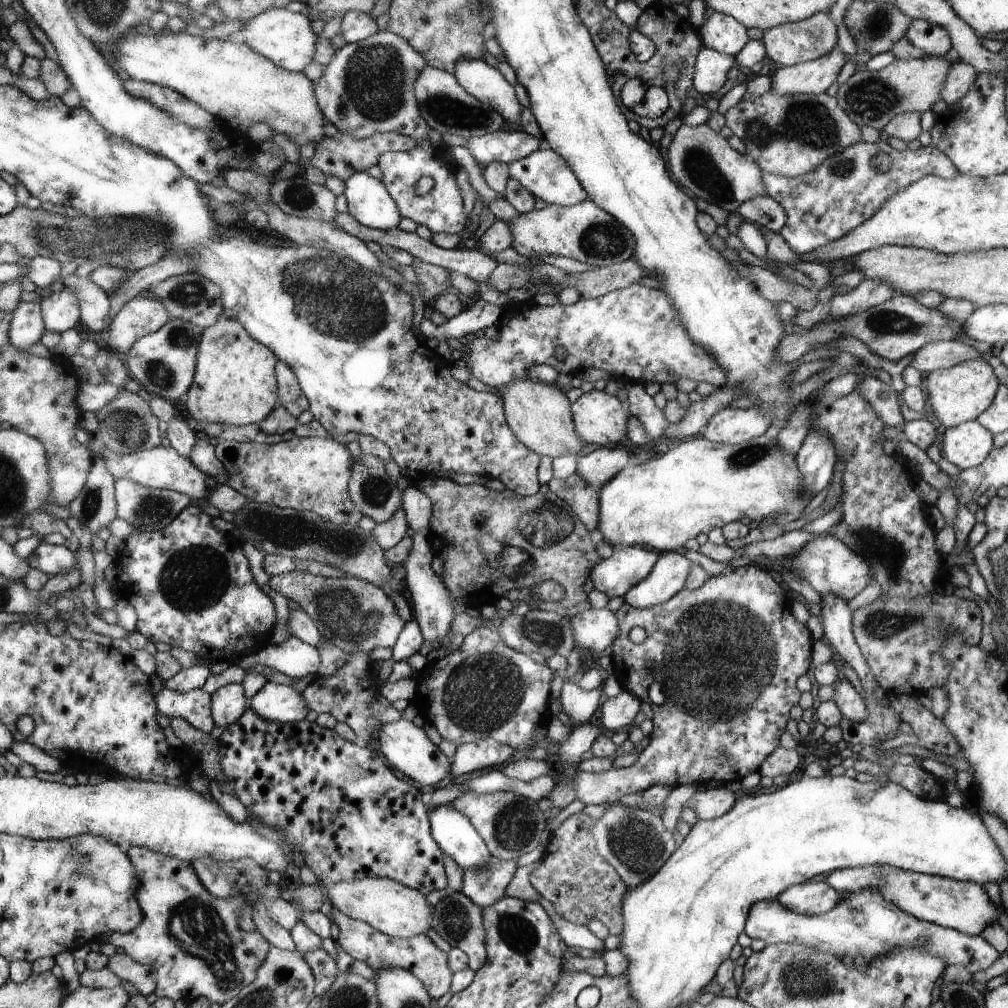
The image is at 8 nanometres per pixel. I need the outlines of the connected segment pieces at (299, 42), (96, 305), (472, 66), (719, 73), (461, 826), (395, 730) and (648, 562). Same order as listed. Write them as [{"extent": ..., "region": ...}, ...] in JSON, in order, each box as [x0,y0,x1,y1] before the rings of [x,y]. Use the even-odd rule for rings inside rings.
[{"extent":[239,7,319,73],"region":[[[276,7],[265,10],[248,21],[246,26],[240,30],[239,39],[246,43],[252,50],[264,55],[276,66],[284,70],[302,73],[312,62],[314,46],[318,44],[319,38],[312,32],[310,20],[302,13],[290,12],[289,9],[277,9]]]},{"extent":[62,273,112,337],"region":[[[75,273],[69,274],[67,278],[62,279],[66,287],[72,287],[73,291],[79,298],[79,307],[81,310],[80,324],[94,332],[98,337],[103,331],[109,328],[112,322],[111,316],[111,300],[109,296],[102,290],[90,277],[79,277]]]},{"extent":[452,57,521,123],"region":[[[470,57],[460,61],[452,74],[466,92],[498,111],[506,123],[519,123],[521,105],[516,99],[516,90],[498,68],[486,63],[484,59]]]},{"extent":[692,45,735,98],"region":[[[703,45],[695,56],[695,64],[692,69],[694,88],[697,91],[700,91],[704,98],[707,98],[717,90],[720,90],[722,85],[726,82],[729,70],[734,66],[734,60],[735,57],[733,56],[716,52],[715,50],[708,48],[706,45]]]},{"extent":[430,803,490,868],"region":[[[451,803],[431,810],[430,822],[433,838],[443,853],[452,857],[462,868],[487,865],[490,852],[480,833]]]},{"extent":[376,719,450,789],"region":[[[400,719],[391,723],[386,723],[378,732],[376,739],[380,742],[380,750],[384,758],[391,762],[398,773],[401,773],[406,779],[417,782],[425,789],[436,789],[436,784],[440,780],[446,780],[450,776],[450,758],[446,758],[438,745],[434,744],[420,726],[413,721]]]},{"extent":[589,547,660,598],"region":[[[616,547],[612,555],[599,562],[589,574],[594,586],[609,598],[623,598],[632,587],[650,576],[660,553],[642,547]]]}]

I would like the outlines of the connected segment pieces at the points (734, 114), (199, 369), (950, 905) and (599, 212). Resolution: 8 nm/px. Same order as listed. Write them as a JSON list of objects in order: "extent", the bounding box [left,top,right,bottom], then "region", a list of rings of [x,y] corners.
[{"extent":[723,91,862,179],"region":[[[767,91],[761,96],[755,96],[746,92],[739,102],[723,115],[726,118],[725,125],[744,143],[748,158],[759,163],[759,167],[764,173],[791,179],[813,171],[828,157],[840,154],[840,151],[862,141],[860,139],[862,130],[859,123],[856,123],[839,105],[836,97],[831,97],[826,93],[779,95]]]},{"extent":[186,319,278,426],"region":[[[218,319],[200,337],[195,378],[187,392],[186,408],[200,422],[248,426],[263,421],[275,410],[276,366],[278,356],[263,343],[256,342],[243,323]]]},{"extent":[826,865,1001,937],"region":[[[872,865],[835,870],[826,878],[826,882],[843,895],[876,887],[880,889],[884,898],[897,904],[907,913],[915,915],[916,918],[957,930],[971,937],[980,936],[987,926],[999,923],[1001,919],[1001,910],[991,901],[984,887],[972,881],[925,875],[886,865]]]},{"extent":[508,198,635,267],"region":[[[589,198],[571,207],[546,205],[540,210],[532,209],[508,224],[513,232],[511,247],[530,260],[558,254],[592,266],[607,267],[627,261],[635,254],[635,235],[632,231]]]}]

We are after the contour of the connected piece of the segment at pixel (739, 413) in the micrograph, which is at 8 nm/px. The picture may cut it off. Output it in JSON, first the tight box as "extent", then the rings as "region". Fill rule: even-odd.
{"extent":[700,405,770,445],"region":[[[756,405],[744,409],[726,407],[703,426],[700,436],[715,443],[735,445],[764,435],[770,420]]]}

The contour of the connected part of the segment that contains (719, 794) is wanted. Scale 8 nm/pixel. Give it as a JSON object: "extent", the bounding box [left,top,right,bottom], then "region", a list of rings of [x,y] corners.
{"extent":[684,784,738,819],"region":[[[730,784],[696,791],[685,803],[684,807],[692,808],[698,819],[717,819],[725,815],[737,803],[738,793],[730,789]]]}

